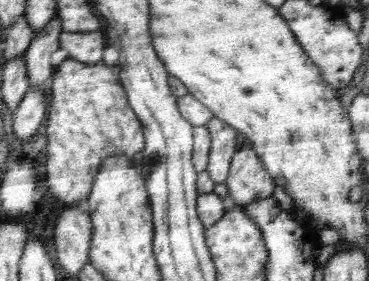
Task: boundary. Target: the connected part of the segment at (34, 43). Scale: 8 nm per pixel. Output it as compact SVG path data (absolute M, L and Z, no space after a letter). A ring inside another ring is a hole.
M55 16L39 31L30 42L25 51L25 59L28 64L30 86L38 87L50 83L50 75L55 67L52 67L50 55L60 49L59 37L61 28L61 19Z

